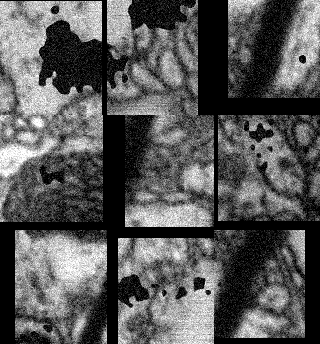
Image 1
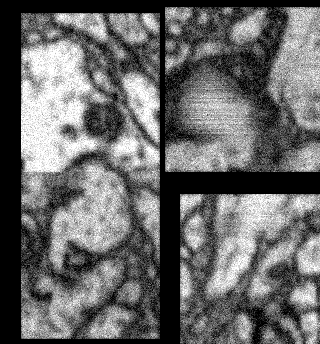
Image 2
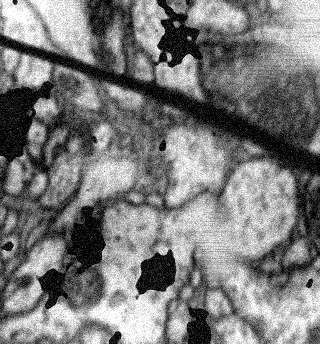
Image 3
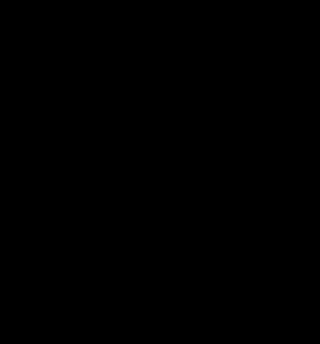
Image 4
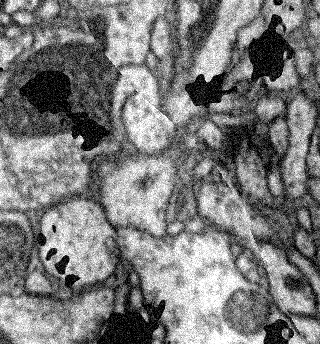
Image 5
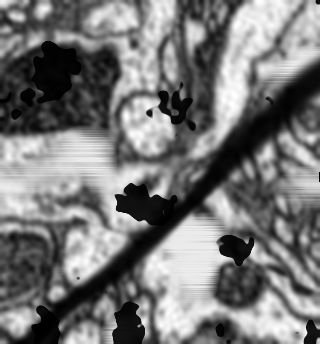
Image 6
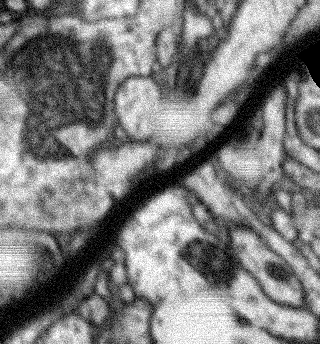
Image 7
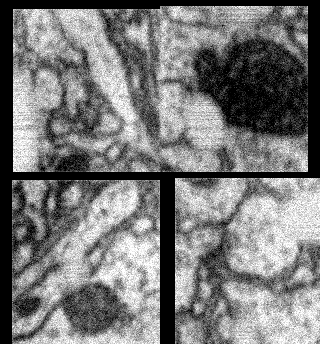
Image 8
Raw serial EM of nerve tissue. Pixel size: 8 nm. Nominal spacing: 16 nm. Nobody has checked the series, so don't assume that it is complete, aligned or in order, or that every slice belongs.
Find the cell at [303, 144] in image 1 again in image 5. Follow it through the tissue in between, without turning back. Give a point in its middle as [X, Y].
[303, 242]

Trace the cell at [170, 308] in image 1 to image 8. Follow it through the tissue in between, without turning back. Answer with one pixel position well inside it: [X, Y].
[46, 96]

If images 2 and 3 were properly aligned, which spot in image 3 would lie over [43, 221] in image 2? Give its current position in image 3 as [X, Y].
[303, 181]

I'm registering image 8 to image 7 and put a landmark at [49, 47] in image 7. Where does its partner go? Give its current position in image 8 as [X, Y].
[257, 52]

